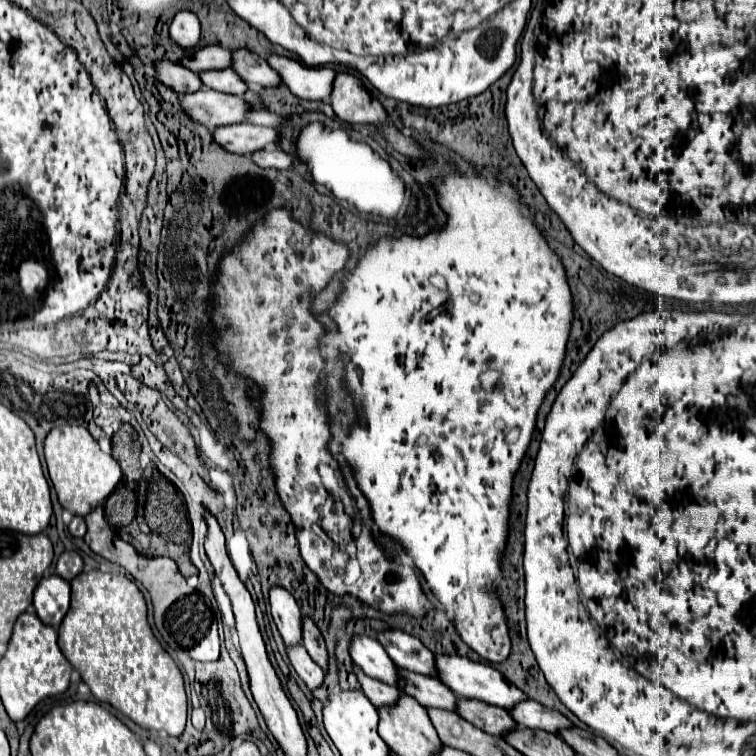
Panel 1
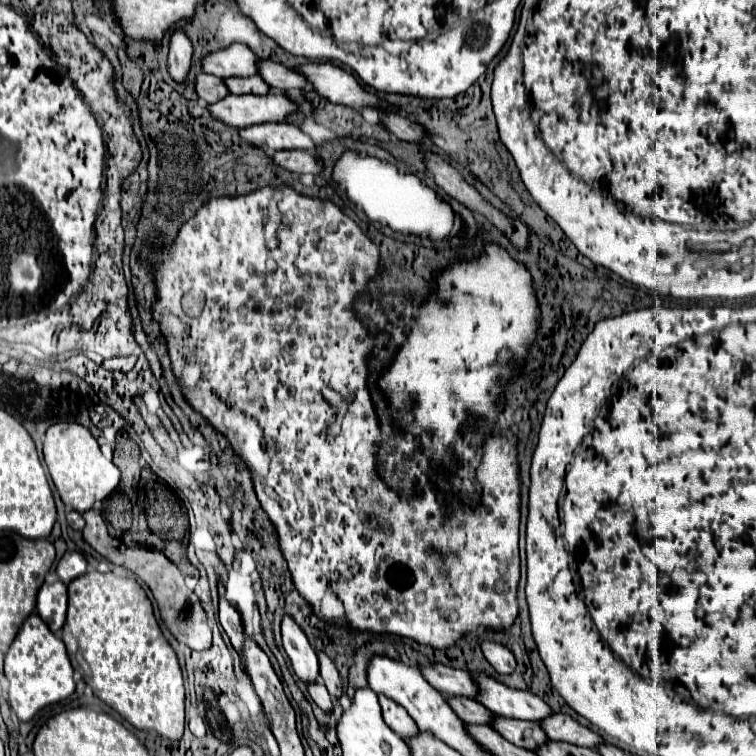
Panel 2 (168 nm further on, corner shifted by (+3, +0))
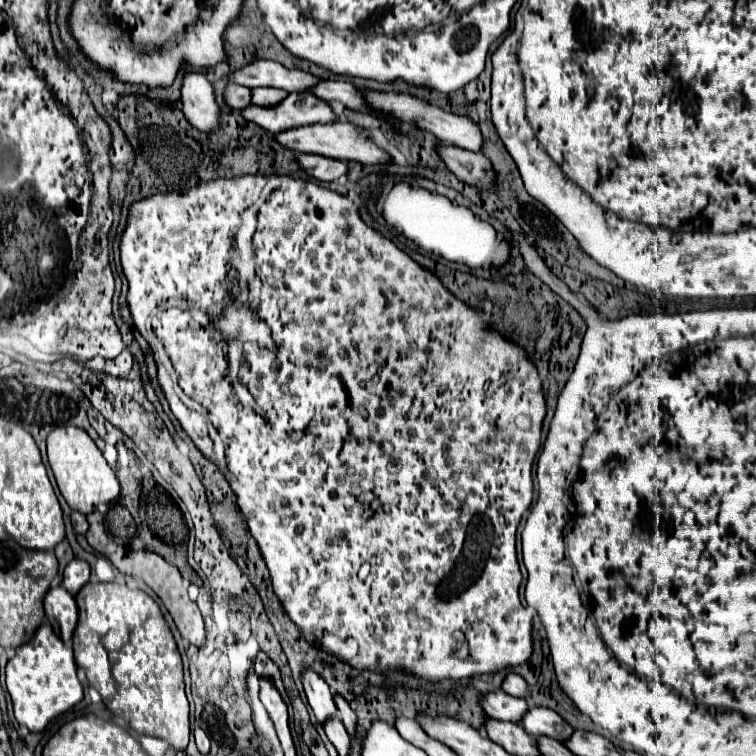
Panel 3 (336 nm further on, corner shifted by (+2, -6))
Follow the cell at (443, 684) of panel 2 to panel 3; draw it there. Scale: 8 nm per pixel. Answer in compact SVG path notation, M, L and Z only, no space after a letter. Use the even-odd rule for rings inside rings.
M488 691L480 695L480 705L488 717L500 721L514 721L518 723L522 713L528 709L528 701L522 697L512 697L504 691Z

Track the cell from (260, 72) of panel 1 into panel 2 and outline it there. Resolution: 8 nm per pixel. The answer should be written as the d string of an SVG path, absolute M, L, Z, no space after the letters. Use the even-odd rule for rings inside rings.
M261 61L259 63L259 75L271 85L271 87L277 87L281 91L301 91L309 85L309 81L305 81L305 75L301 77L301 73L297 73L295 69L289 69L281 63L275 63L275 61Z

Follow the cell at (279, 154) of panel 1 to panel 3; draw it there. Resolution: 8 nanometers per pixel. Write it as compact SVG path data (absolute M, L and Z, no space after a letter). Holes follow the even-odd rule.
M298 155L298 165L314 179L330 183L334 179L338 179L340 175L344 175L348 171L348 167L344 163L340 163L338 159L330 159L330 157L322 157L322 155Z

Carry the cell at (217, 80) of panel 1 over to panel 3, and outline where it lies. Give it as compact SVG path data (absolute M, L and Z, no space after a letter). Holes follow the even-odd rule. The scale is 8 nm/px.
M256 87L252 89L252 103L260 107L272 107L280 103L288 93L284 89L274 89L274 87Z

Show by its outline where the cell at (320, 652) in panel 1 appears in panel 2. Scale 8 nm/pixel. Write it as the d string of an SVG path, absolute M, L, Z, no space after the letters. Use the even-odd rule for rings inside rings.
M317 653L319 655L319 663L321 663L321 679L329 691L329 695L339 701L343 691L341 691L341 679L339 679L339 673L335 669L335 665L329 661L329 657L325 653Z

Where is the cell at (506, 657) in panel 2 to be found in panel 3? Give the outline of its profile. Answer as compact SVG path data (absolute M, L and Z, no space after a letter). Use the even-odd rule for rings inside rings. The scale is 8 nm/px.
M508 673L504 677L504 683L502 683L502 689L514 697L526 697L526 681L516 675L516 673Z

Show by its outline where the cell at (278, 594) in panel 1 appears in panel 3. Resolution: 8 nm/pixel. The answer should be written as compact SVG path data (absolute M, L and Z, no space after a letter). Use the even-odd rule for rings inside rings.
M310 667L302 669L302 685L304 685L304 693L308 697L308 703L316 715L318 723L324 723L330 715L336 713L332 691L314 669L310 669Z

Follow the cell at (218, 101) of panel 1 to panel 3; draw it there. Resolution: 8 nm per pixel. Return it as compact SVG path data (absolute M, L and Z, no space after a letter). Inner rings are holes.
M290 93L282 101L282 105L248 105L240 113L246 121L262 127L268 133L280 133L302 125L336 121L336 113L332 111L332 107L326 101L314 97L312 93Z

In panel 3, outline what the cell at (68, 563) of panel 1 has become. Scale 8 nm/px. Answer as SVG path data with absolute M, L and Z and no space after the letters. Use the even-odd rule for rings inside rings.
M72 559L72 561L66 565L66 569L64 569L62 587L64 587L68 593L76 595L76 593L80 591L80 587L82 587L84 583L88 583L88 579L90 579L90 565L88 565L86 561L82 561L82 559Z

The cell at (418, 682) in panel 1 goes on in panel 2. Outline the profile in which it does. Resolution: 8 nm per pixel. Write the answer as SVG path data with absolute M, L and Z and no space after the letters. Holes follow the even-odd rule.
M447 697L447 701L453 707L453 711L465 723L471 723L471 725L491 725L497 717L487 707L483 707L481 703L477 703L475 699L469 699L469 697Z

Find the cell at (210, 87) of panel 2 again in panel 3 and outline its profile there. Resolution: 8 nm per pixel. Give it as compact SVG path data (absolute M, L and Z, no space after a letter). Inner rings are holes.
M228 83L224 89L224 101L230 109L242 109L242 107L250 105L250 89L246 89L242 85Z

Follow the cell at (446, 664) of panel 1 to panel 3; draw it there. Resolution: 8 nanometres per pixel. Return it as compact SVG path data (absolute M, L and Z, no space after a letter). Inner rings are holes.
M532 705L524 717L520 719L522 727L526 729L526 733L538 737L538 735L548 735L548 737L556 737L558 741L564 741L574 729L566 723L566 733L564 733L564 719L548 709L548 707L536 707Z

